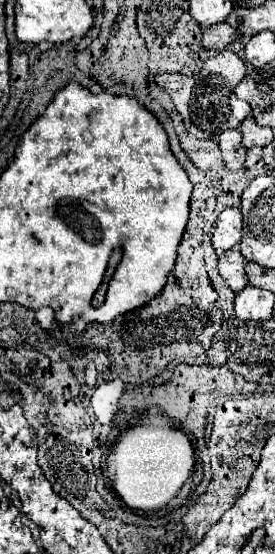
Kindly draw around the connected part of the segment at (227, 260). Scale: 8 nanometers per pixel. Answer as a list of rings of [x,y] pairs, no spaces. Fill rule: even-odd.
[[[236,247],[220,253],[220,257],[218,257],[220,275],[230,285],[230,289],[234,293],[238,293],[240,289],[244,289],[248,285],[248,277],[244,273],[244,265],[246,265],[246,259],[242,257],[242,253]]]

